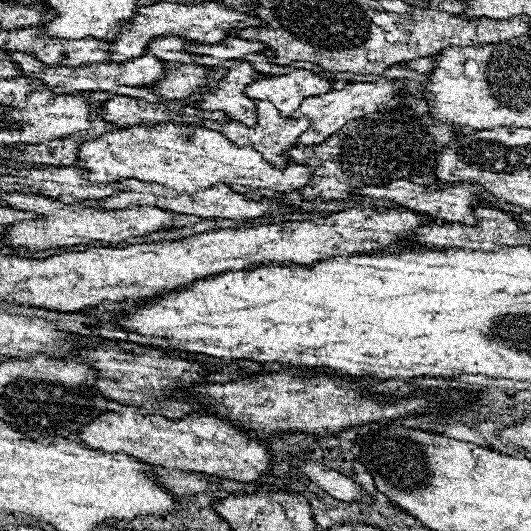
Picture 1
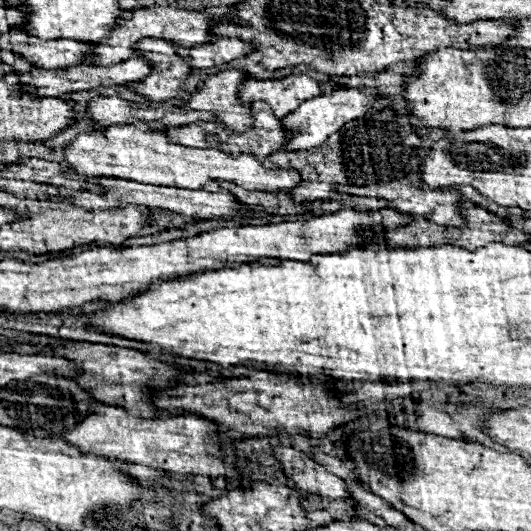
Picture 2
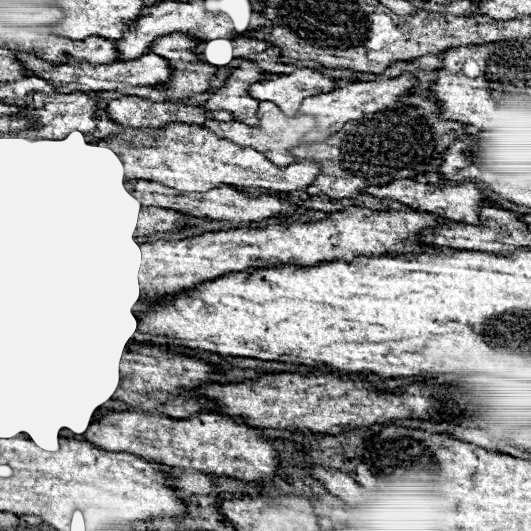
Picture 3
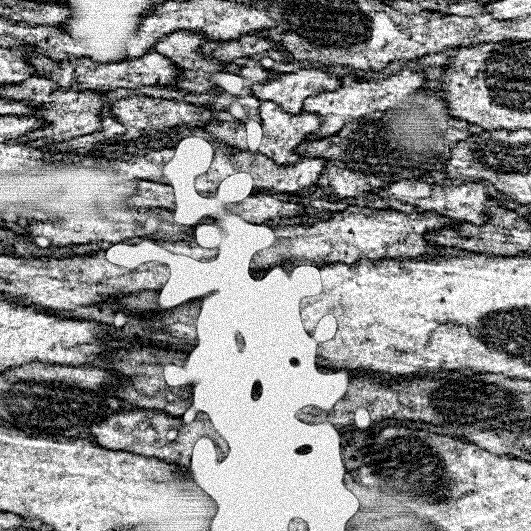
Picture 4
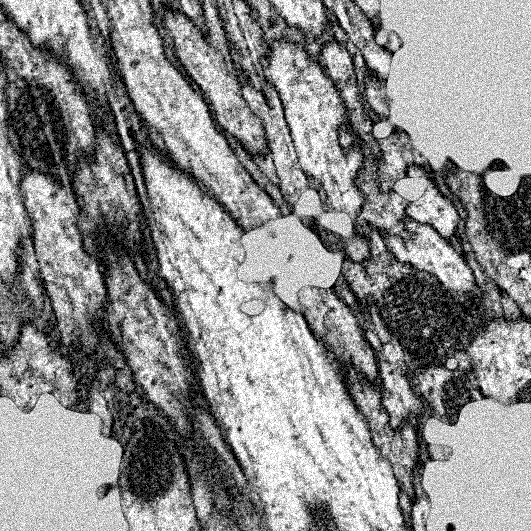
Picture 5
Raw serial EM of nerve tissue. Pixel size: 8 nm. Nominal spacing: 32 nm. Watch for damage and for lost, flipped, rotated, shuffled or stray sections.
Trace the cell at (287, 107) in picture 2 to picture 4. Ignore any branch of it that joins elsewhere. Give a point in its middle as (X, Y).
(289, 91)

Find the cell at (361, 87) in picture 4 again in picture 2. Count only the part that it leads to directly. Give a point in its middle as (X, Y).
(311, 125)

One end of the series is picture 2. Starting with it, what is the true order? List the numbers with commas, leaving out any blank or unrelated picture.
2, 5, 1, 3, 4

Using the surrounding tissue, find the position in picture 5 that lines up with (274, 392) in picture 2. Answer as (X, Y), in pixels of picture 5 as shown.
(156, 330)

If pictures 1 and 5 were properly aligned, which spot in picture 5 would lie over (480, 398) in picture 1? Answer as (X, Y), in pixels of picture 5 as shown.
(243, 517)

